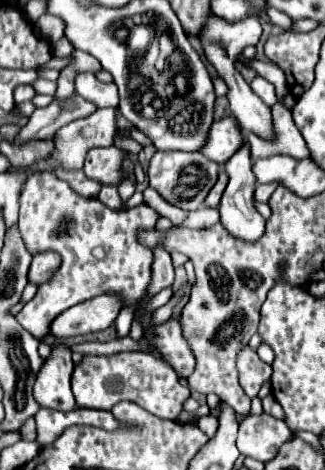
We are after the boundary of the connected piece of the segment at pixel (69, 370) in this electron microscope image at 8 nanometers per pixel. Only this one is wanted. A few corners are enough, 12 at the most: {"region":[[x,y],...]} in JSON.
{"region":[[52,345],[36,377],[34,399],[76,409],[70,347]]}

